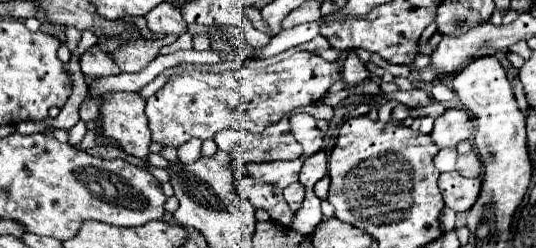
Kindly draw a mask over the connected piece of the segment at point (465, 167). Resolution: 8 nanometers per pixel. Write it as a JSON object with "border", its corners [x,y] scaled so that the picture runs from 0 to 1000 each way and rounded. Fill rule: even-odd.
{"border":[[[884,613],[866,621],[866,649],[858,657],[860,661],[854,665],[854,690],[862,710],[871,718],[888,718],[888,710],[896,702],[896,645],[888,637]]]}

